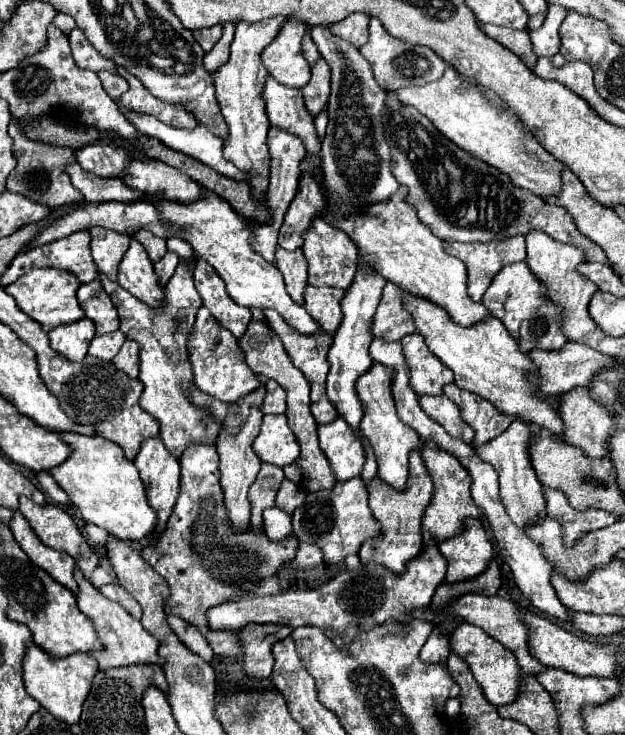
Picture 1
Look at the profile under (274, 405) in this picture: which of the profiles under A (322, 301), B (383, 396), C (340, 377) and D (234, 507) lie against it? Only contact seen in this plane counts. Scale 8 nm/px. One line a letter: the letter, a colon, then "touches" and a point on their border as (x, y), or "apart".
A: apart
B: apart
C: apart
D: touches (262, 399)

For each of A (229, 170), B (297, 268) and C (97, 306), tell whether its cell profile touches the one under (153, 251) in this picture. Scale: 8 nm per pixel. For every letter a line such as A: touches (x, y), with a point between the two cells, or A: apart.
A: apart
B: apart
C: apart

